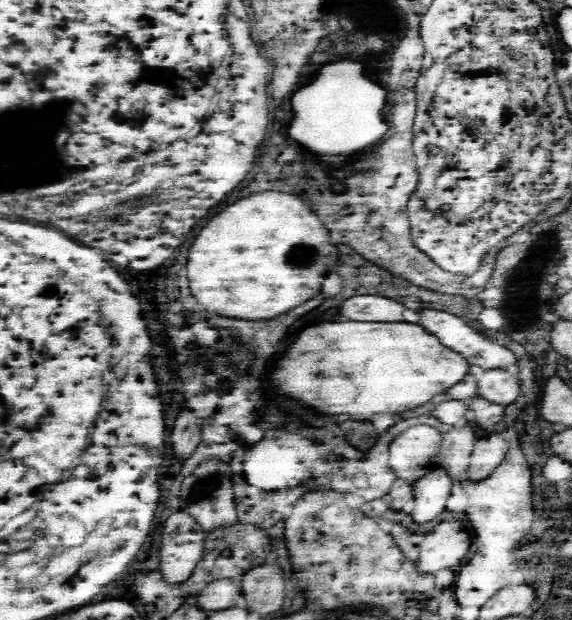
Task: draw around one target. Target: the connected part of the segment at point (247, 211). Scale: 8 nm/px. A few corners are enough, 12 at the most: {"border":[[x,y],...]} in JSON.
{"border":[[300,198],[216,214],[186,272],[204,310],[268,320],[314,298],[338,248]]}

